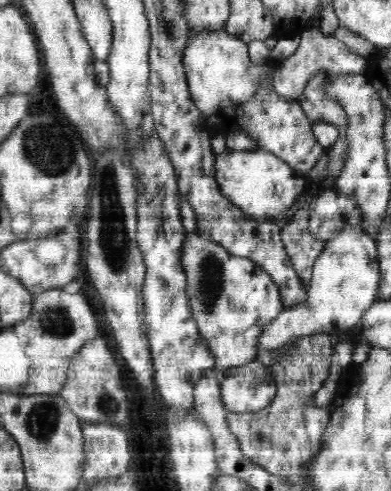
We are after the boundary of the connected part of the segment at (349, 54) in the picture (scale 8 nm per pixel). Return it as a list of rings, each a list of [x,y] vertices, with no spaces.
[[[314,20],[307,24],[307,29],[297,38],[291,54],[282,59],[277,71],[274,71],[273,88],[286,100],[297,103],[303,95],[308,79],[311,79],[317,72],[329,70],[336,75],[363,74],[367,69],[368,61],[369,58],[354,53],[345,43],[335,37],[325,36],[319,28],[319,22]]]

